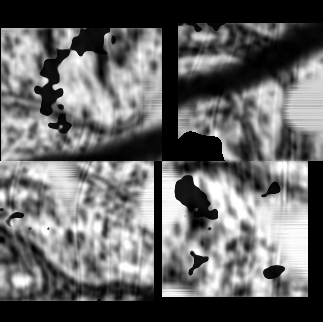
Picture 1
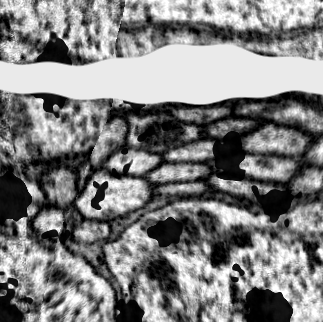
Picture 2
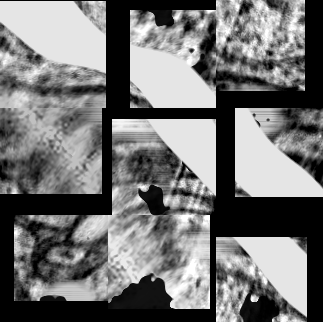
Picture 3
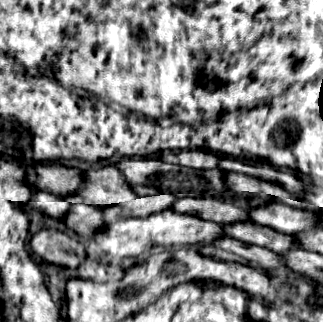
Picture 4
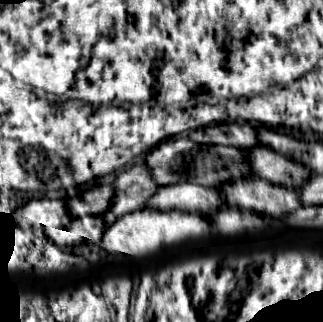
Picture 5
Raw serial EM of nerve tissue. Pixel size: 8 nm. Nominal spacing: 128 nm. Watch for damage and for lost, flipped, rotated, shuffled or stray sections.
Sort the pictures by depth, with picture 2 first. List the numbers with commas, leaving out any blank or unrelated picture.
2, 3, 5, 4, 1

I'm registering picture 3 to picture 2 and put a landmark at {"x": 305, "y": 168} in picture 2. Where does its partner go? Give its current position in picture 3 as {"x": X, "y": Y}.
{"x": 314, "y": 145}

